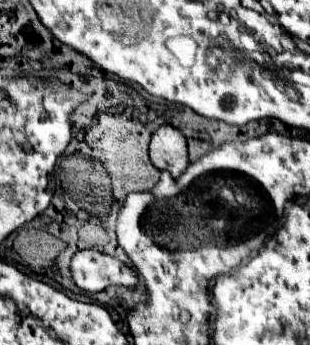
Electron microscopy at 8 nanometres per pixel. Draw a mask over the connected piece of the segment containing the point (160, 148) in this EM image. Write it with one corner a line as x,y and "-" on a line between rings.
160,125
150,141
150,159
158,169
168,169
178,177
188,167
186,137
174,125

